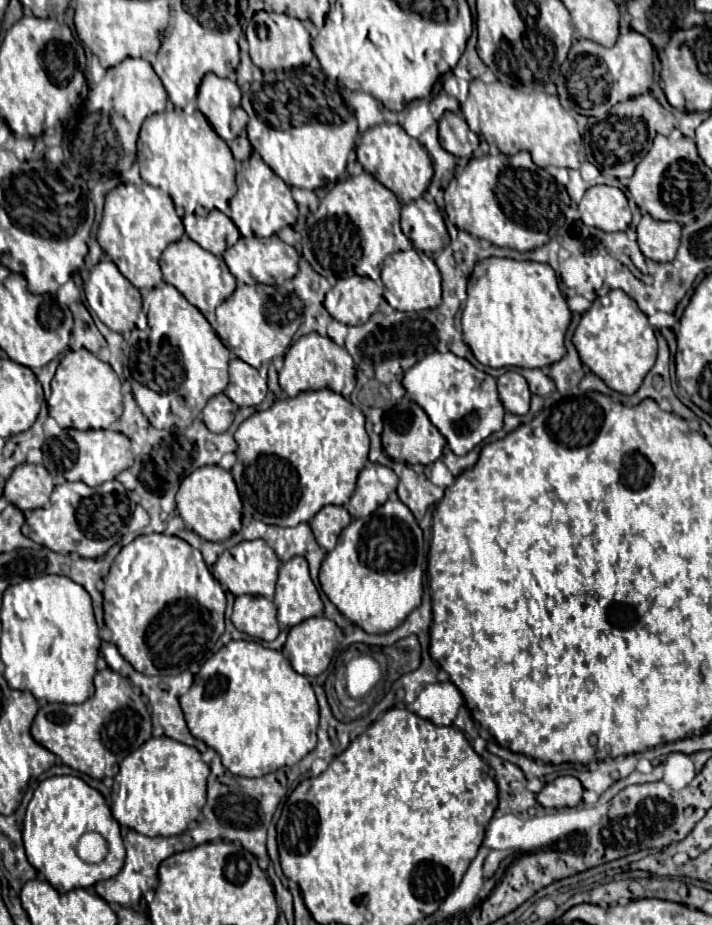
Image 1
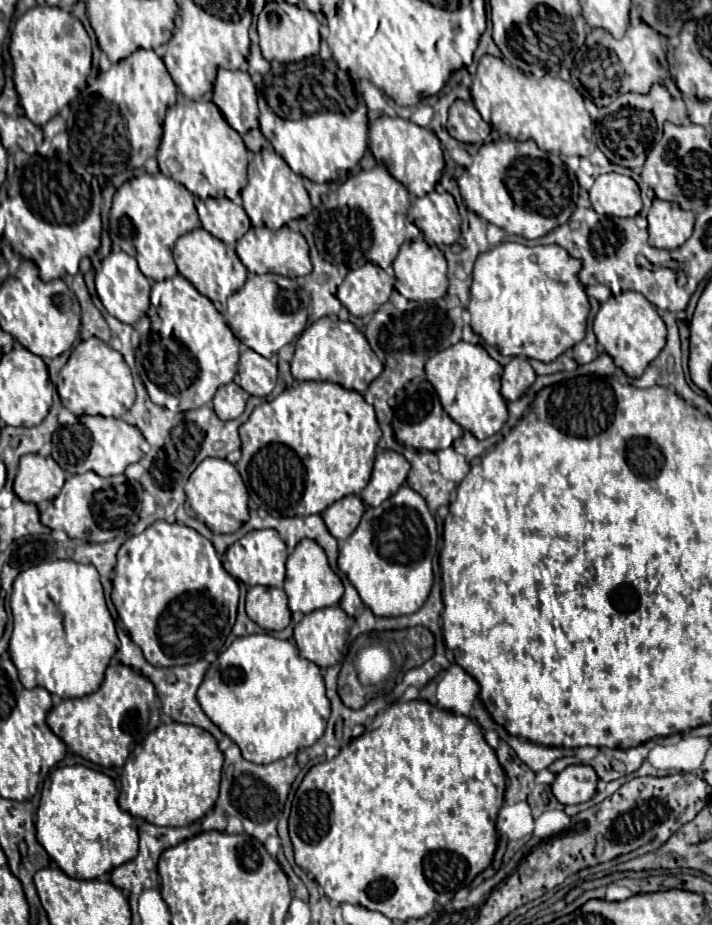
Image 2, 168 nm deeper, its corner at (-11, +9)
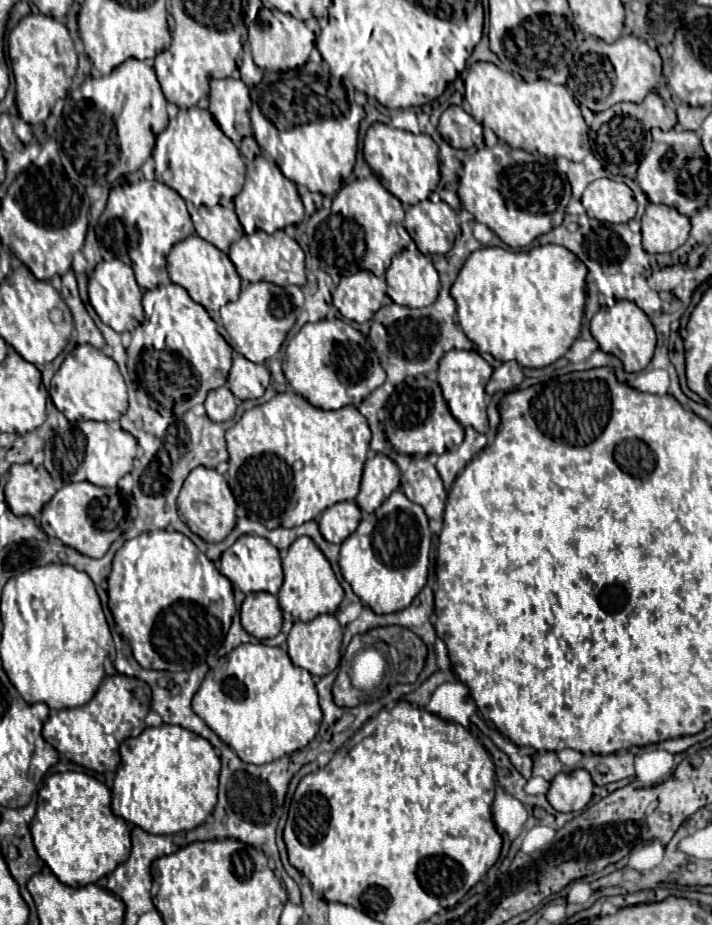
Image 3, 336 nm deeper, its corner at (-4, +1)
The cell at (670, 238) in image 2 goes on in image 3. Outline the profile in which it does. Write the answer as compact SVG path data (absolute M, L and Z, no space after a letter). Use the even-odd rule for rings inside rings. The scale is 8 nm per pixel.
M649 203L641 219L643 249L647 253L671 253L685 243L689 229L689 219L677 209Z

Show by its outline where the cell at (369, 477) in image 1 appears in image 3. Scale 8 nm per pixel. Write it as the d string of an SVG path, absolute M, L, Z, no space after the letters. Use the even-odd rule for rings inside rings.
M373 455L365 463L357 505L365 513L373 513L399 487L399 469L387 455Z

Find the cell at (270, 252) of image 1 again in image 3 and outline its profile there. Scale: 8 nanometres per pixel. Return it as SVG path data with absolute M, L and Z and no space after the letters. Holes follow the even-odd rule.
M255 229L253 233L243 234L243 237L231 245L229 259L233 261L241 280L249 283L271 281L279 287L285 285L303 285L305 283L305 255L295 239L287 237L284 229L279 229L273 235L267 235L263 229Z

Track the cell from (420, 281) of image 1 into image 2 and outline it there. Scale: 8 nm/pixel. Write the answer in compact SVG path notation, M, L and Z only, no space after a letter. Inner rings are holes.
M406 241L400 247L400 253L394 261L395 289L412 301L432 301L446 295L448 277L446 277L446 259L444 253L436 247L430 247L426 241Z

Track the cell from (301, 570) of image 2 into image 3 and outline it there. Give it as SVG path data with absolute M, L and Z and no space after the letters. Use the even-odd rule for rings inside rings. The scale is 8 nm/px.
M299 537L287 551L283 559L283 573L285 581L279 591L279 605L285 613L293 615L299 621L313 621L317 615L323 613L335 613L341 599L343 599L343 587L335 579L335 573L325 559L325 555L317 549L317 545L309 537Z

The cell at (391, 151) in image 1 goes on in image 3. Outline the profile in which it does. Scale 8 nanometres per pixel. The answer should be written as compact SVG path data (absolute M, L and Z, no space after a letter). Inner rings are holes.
M373 123L363 141L363 155L383 187L393 193L403 205L415 205L427 199L439 183L439 147L429 135L413 135L389 127L385 123Z

